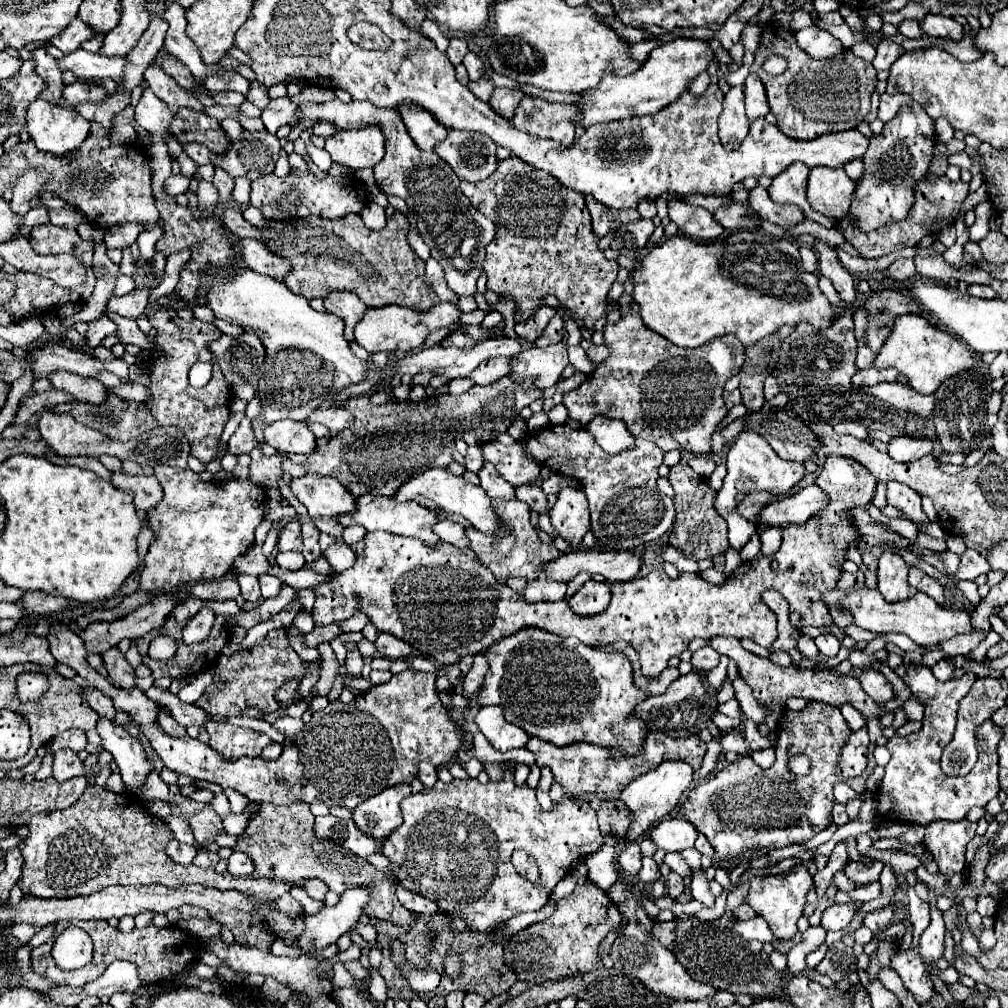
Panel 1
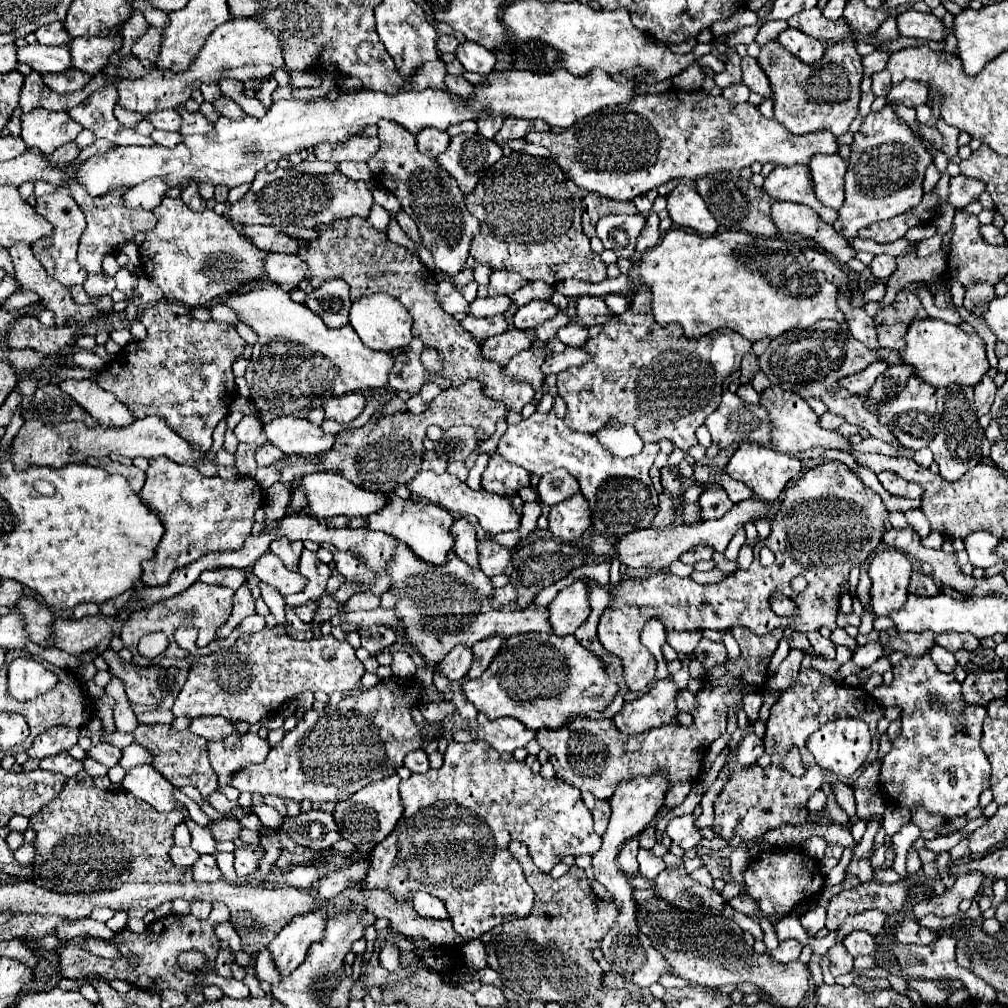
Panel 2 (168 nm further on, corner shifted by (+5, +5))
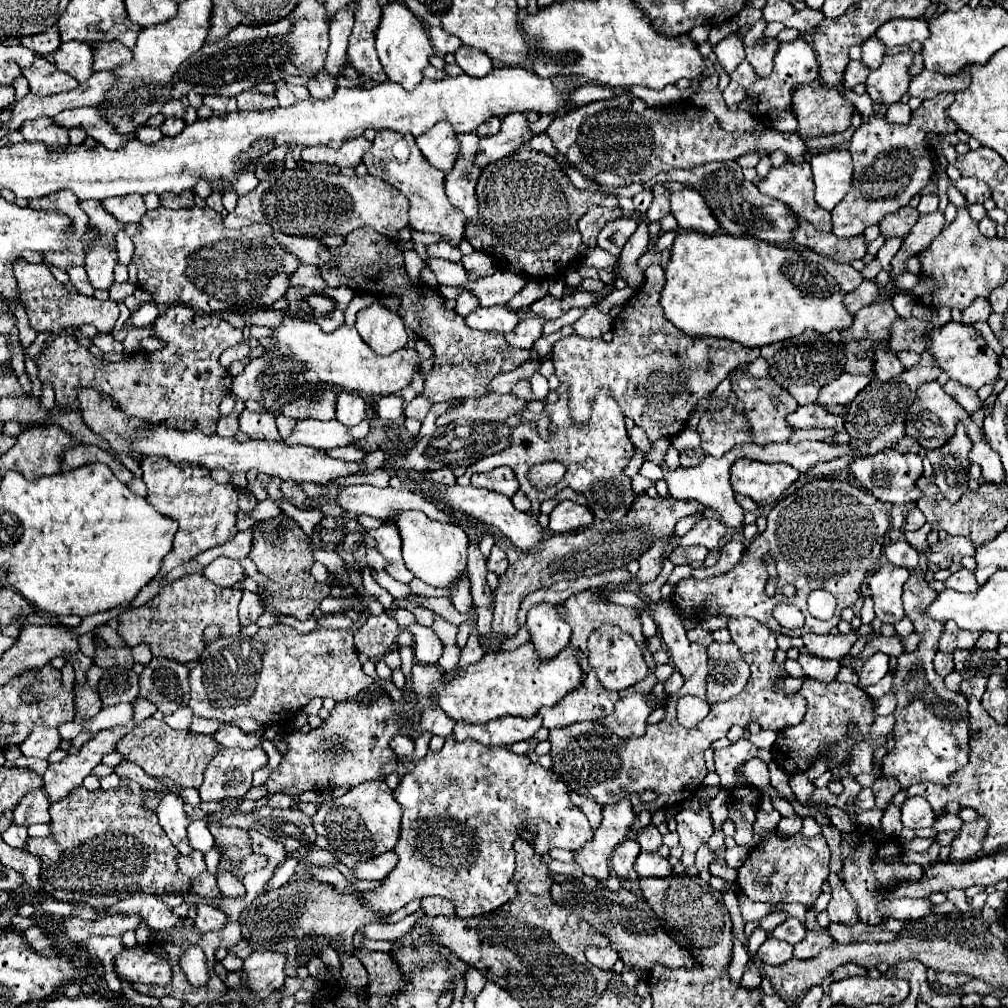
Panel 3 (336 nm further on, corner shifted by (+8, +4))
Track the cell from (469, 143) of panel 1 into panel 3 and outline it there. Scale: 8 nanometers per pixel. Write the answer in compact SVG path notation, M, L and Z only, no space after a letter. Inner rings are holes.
M464 133L460 137L460 155L456 159L454 169L446 175L446 195L456 209L464 213L464 223L478 223L478 201L474 195L474 187L480 177L480 169L472 163L472 155L476 155L476 133Z

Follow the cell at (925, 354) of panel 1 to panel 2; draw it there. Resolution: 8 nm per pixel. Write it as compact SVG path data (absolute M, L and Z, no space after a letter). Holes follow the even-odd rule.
M935 318L911 322L905 334L905 348L899 350L899 356L905 364L915 368L917 378L935 388L943 388L955 382L963 386L975 386L989 370L989 362L985 358L985 342L977 334L965 334L959 326Z

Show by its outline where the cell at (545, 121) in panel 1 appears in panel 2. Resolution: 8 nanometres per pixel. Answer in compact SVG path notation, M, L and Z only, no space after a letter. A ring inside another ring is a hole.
M507 116L503 128L495 134L495 142L501 144L503 140L517 140L517 138L523 138L531 130L551 130L551 126L539 120L523 120L523 118Z

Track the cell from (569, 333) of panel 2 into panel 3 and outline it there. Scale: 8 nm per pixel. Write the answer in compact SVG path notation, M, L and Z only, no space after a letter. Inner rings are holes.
M588 307L574 329L580 337L602 337L606 331L612 329L612 315L600 311L598 307Z

